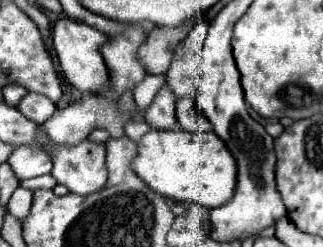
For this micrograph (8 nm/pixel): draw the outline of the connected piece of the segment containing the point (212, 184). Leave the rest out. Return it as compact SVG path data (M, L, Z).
M149 130L137 144L137 156L133 160L133 170L151 190L159 192L165 198L177 202L197 202L205 208L217 208L233 198L237 188L237 162L225 142L213 132L185 132L185 130Z

